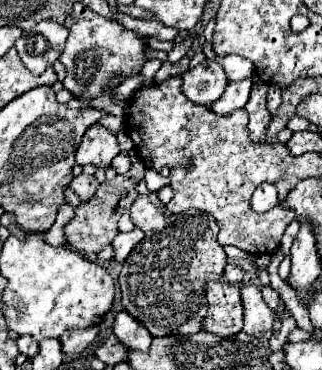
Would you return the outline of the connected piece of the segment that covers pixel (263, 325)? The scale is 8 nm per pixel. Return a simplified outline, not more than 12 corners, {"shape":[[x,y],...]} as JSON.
{"shape":[[240,285],[244,331],[260,335],[272,329],[276,313],[260,289]]}

